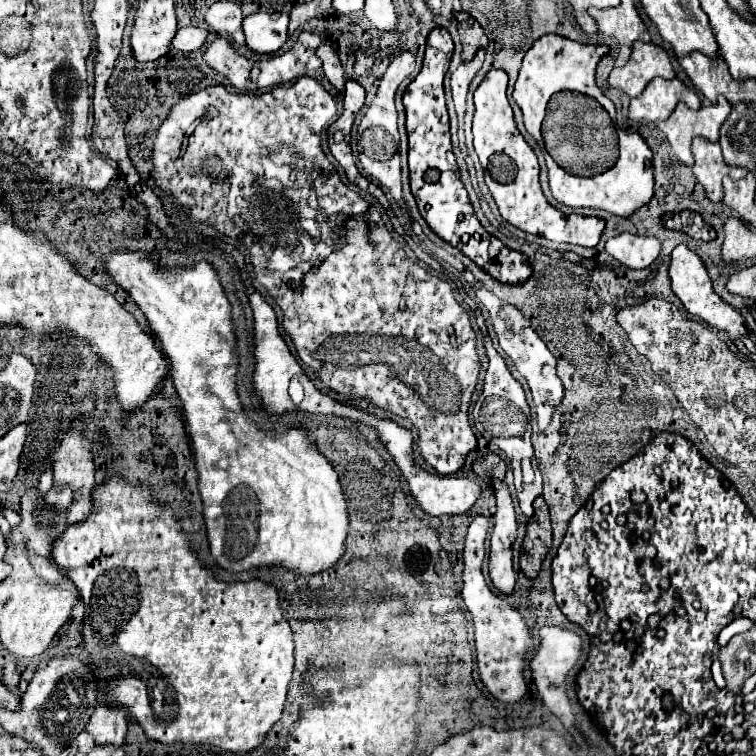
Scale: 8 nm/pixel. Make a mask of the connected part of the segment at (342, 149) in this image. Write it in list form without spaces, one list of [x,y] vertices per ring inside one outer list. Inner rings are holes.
[[[335,144],[335,146],[329,146],[331,148],[331,154],[337,158],[337,162],[343,166],[347,178],[357,184],[361,190],[369,190],[371,188],[371,182],[359,174],[355,162],[353,162],[353,156],[351,156],[351,146],[349,144]]]

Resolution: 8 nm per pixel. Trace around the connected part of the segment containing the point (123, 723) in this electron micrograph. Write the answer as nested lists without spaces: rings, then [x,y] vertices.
[[[99,704],[89,718],[89,724],[85,728],[93,734],[97,744],[123,744],[125,732],[127,732],[127,716],[123,708],[109,708],[105,704]]]

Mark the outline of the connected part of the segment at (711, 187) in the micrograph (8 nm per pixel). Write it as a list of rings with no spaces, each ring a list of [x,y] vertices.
[[[693,138],[691,152],[695,158],[693,174],[705,188],[705,194],[711,202],[721,202],[723,176],[731,176],[733,180],[741,180],[747,176],[745,168],[733,168],[723,162],[721,146],[717,142],[709,142],[705,138]]]

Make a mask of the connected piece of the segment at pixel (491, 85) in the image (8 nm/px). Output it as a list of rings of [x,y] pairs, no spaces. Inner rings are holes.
[[[491,70],[475,90],[475,116],[473,116],[475,152],[481,160],[483,170],[487,172],[485,184],[493,194],[499,214],[509,224],[521,228],[523,232],[539,234],[553,242],[567,242],[593,248],[599,242],[599,236],[605,228],[605,220],[595,216],[577,216],[577,214],[567,216],[545,200],[539,186],[537,156],[515,126],[513,110],[509,106],[505,90],[507,90],[507,74],[503,70]]]

